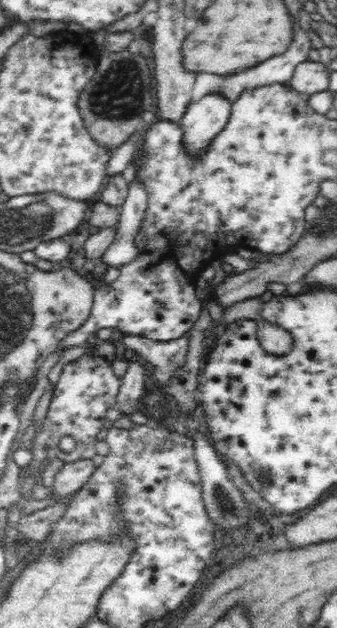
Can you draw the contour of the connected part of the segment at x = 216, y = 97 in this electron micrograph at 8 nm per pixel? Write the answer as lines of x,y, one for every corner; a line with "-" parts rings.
218,91
187,105
179,120
186,131
185,143
192,155
203,152
208,140
226,125
231,109
231,99

